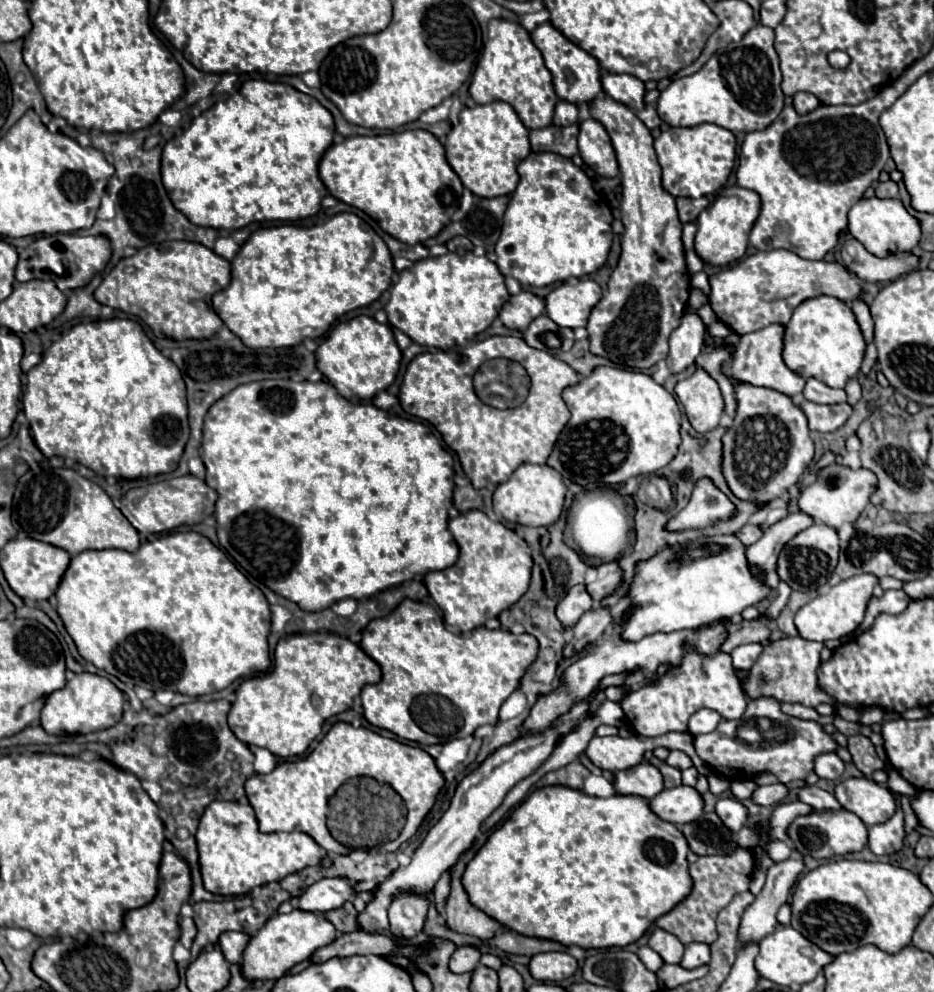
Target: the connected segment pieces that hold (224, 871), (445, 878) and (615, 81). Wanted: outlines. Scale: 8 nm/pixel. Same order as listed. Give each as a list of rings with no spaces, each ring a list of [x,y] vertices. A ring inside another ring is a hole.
[[[211,802],[199,820],[195,838],[203,884],[219,896],[249,894],[255,886],[279,882],[307,866],[317,866],[325,856],[325,850],[305,832],[259,832],[253,808],[241,802]]]
[[[449,871],[444,872],[433,888],[432,893],[437,911],[445,909],[445,903],[450,892],[450,879]]]
[[[603,74],[601,78],[603,90],[609,98],[615,102],[625,104],[631,110],[643,110],[645,108],[645,84],[629,74]]]

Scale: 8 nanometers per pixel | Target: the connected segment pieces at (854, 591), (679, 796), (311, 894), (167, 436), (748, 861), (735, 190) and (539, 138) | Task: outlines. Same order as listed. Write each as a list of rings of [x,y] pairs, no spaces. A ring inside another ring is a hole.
[[[857,574],[839,582],[827,594],[819,594],[815,600],[803,606],[795,616],[795,626],[799,628],[803,638],[817,642],[825,642],[829,638],[841,638],[855,632],[855,628],[865,618],[865,608],[869,606],[869,600],[873,598],[873,588],[877,584],[879,578],[873,574]]]
[[[691,786],[665,788],[649,800],[649,806],[659,818],[671,824],[687,824],[703,814],[703,798]]]
[[[321,878],[299,896],[299,908],[309,912],[327,912],[341,908],[357,896],[355,886],[347,878]]]
[[[121,318],[77,324],[77,326],[73,326],[69,330],[69,334],[65,334],[61,340],[53,342],[49,346],[49,350],[45,352],[41,364],[37,364],[35,368],[31,368],[27,372],[27,386],[25,386],[25,394],[23,394],[23,412],[25,412],[27,420],[29,420],[33,440],[41,448],[41,452],[45,456],[73,458],[79,464],[91,468],[95,474],[101,474],[101,476],[115,476],[115,478],[135,480],[135,478],[147,478],[151,474],[153,476],[157,476],[157,474],[171,474],[177,468],[179,458],[183,454],[183,448],[187,444],[187,438],[189,438],[185,382],[181,378],[179,368],[153,346],[153,342],[147,338],[147,334],[143,332],[143,328],[137,322],[133,322],[133,320],[121,320]]]
[[[737,848],[729,856],[699,856],[699,860],[689,866],[689,874],[693,878],[691,894],[683,902],[679,902],[671,912],[657,918],[655,924],[675,934],[681,944],[689,942],[713,944],[717,940],[717,930],[715,930],[717,912],[723,910],[735,894],[749,890],[753,870],[755,870],[755,860],[751,850],[747,848]]]
[[[727,186],[723,188],[713,204],[701,212],[697,218],[697,236],[695,236],[695,250],[697,254],[713,266],[725,266],[745,256],[749,232],[753,222],[757,220],[761,210],[761,198],[757,192],[741,188],[741,186]]]
[[[579,124],[567,128],[547,126],[529,132],[533,152],[557,152],[559,156],[565,158],[577,154],[577,136],[579,136]]]

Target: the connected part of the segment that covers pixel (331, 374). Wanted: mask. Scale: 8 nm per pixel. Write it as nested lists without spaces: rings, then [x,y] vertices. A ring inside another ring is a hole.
[[[355,316],[349,322],[337,324],[319,344],[315,356],[317,368],[349,402],[373,400],[377,392],[385,390],[395,380],[401,364],[401,350],[393,338],[391,326],[379,324],[369,316]]]

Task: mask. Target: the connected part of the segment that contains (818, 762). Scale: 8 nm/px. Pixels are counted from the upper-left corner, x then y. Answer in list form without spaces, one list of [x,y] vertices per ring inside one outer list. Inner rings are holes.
[[[827,752],[815,758],[815,774],[819,778],[837,780],[843,774],[843,770],[845,770],[845,764],[835,752]]]

